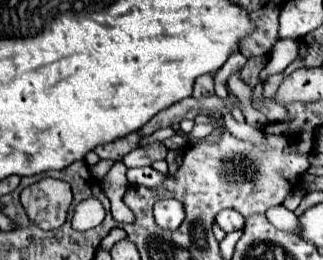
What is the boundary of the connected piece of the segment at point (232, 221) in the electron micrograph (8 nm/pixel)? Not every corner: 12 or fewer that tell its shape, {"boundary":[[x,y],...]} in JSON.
{"boundary":[[221,210],[215,220],[225,232],[243,228],[245,218]]}

